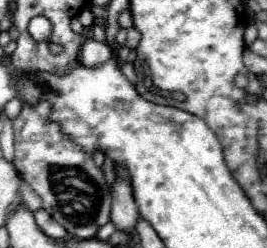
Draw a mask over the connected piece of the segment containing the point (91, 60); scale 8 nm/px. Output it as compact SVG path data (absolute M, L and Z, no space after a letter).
M87 39L79 51L79 63L83 63L85 67L103 65L109 59L113 59L111 47L107 43L99 43L95 39Z

